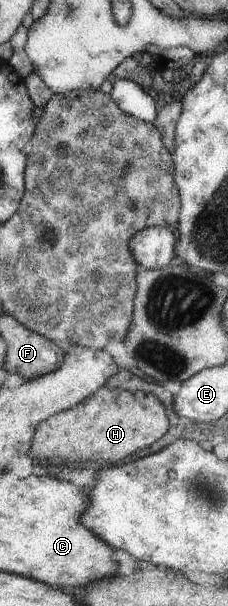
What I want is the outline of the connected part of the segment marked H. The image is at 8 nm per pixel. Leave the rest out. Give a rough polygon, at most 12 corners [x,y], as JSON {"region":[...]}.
{"region":[[102,385],[40,421],[27,455],[112,466],[156,442],[153,394]]}

